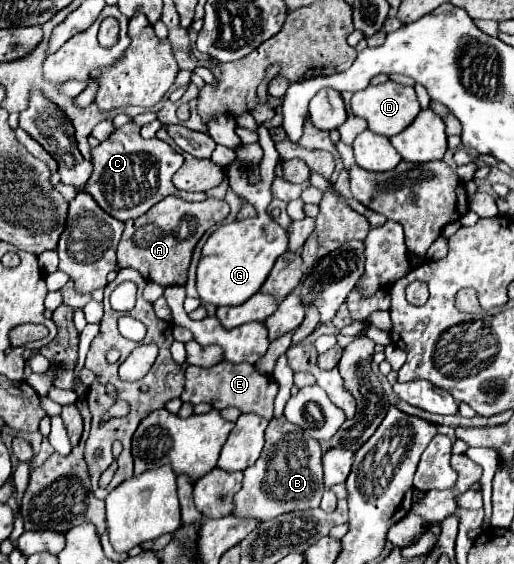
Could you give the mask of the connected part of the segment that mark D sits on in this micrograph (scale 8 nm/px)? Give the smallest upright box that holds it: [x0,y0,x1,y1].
[352,82,422,138]

